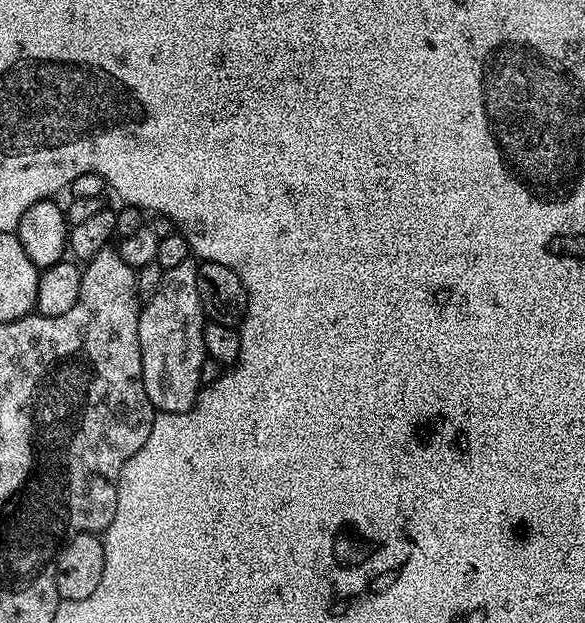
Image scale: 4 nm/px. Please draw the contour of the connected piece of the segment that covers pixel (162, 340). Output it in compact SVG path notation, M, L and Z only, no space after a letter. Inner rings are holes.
M191 259L182 262L182 266L163 269L158 290L154 298L143 301L138 322L138 342L142 350L142 382L150 398L153 409L161 412L186 412L196 404L200 394L202 362L204 361L204 343L202 330L206 323L204 304L198 294L198 267Z

